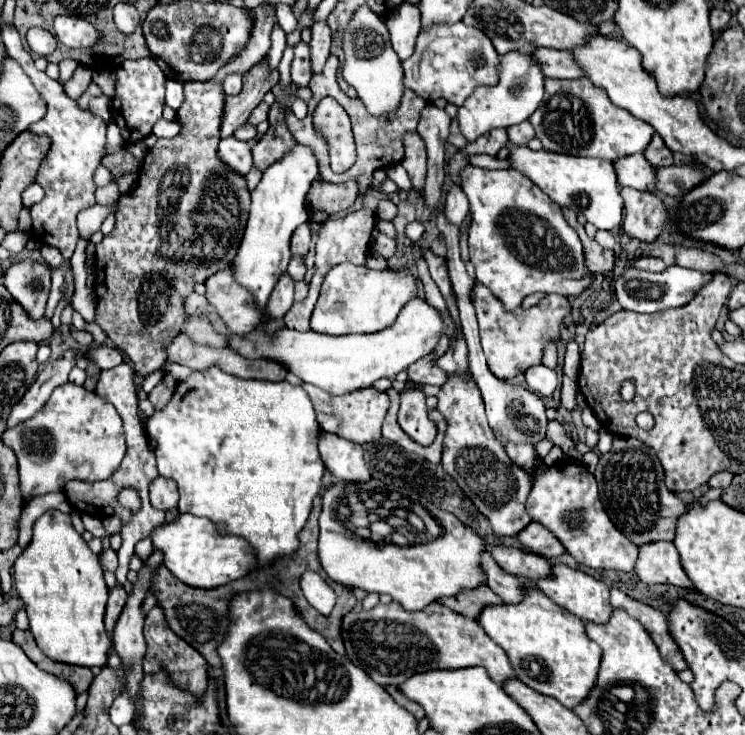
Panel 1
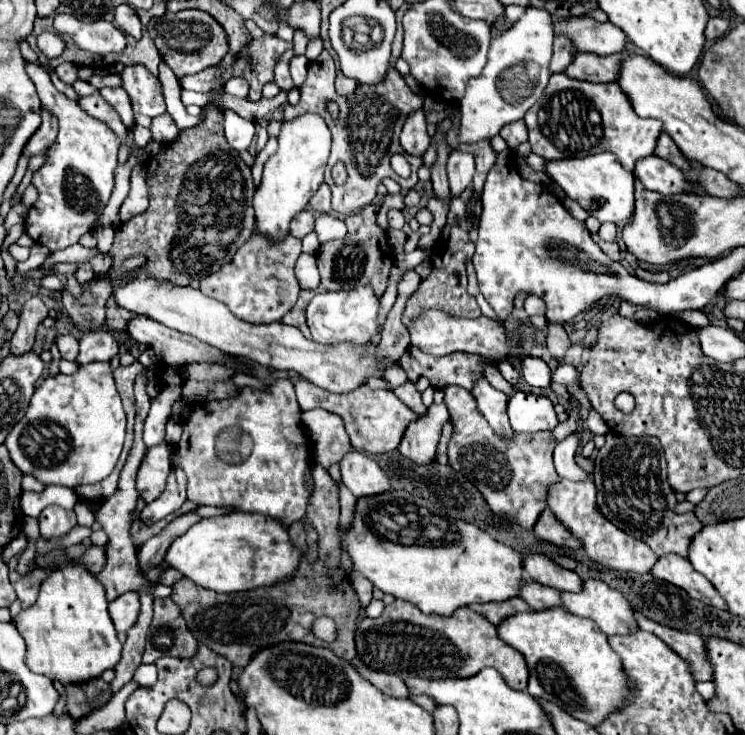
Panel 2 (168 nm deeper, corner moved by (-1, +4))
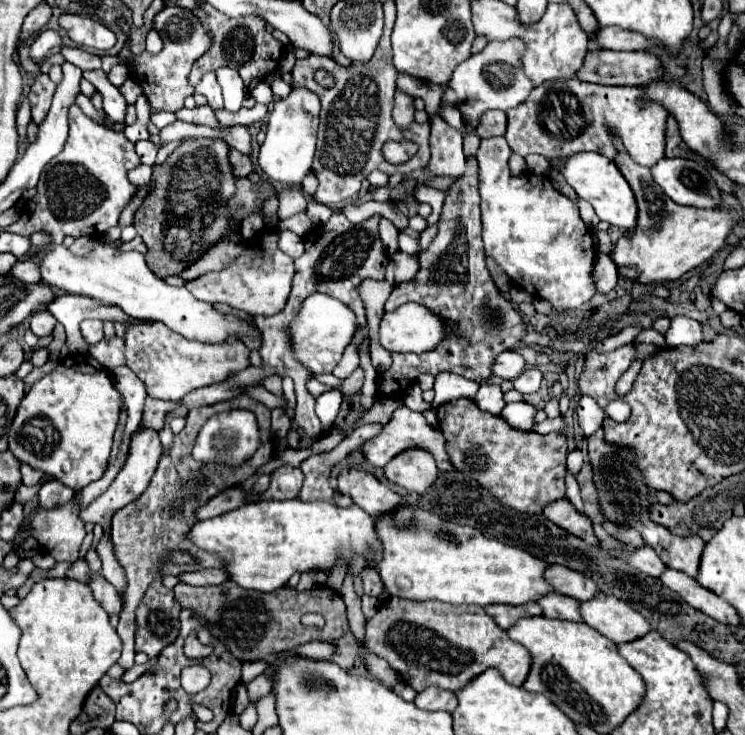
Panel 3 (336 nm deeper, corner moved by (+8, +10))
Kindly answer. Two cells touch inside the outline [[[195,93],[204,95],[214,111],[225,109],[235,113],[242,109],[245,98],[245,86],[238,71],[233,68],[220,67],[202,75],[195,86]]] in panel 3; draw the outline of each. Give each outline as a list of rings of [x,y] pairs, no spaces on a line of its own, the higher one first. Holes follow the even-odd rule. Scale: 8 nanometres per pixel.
[[[220,67],[215,71],[218,84],[221,86],[223,95],[223,109],[235,113],[242,109],[245,98],[245,86],[238,71],[233,68]]]
[[[215,71],[206,72],[195,86],[195,93],[204,95],[214,111],[223,109],[223,95]]]

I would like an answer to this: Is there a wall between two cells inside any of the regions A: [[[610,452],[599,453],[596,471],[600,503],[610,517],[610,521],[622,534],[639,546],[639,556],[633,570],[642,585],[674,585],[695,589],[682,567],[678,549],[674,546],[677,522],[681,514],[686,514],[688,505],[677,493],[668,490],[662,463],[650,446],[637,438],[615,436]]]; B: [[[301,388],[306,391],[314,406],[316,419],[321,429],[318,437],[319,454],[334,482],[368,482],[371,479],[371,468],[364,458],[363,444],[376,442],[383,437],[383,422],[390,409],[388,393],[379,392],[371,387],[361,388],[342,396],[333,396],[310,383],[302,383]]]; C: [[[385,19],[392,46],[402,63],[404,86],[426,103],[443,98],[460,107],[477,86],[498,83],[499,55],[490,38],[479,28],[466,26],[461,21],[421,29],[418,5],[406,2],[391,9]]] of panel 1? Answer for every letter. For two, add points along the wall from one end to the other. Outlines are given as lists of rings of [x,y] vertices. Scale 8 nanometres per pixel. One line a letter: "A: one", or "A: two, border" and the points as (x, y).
A: two, border (672, 542), (667, 540), (651, 541), (639, 547)
B: two, border (321, 431), (328, 431), (362, 445)
C: two, border (420, 28), (412, 52), (406, 59), (401, 61)

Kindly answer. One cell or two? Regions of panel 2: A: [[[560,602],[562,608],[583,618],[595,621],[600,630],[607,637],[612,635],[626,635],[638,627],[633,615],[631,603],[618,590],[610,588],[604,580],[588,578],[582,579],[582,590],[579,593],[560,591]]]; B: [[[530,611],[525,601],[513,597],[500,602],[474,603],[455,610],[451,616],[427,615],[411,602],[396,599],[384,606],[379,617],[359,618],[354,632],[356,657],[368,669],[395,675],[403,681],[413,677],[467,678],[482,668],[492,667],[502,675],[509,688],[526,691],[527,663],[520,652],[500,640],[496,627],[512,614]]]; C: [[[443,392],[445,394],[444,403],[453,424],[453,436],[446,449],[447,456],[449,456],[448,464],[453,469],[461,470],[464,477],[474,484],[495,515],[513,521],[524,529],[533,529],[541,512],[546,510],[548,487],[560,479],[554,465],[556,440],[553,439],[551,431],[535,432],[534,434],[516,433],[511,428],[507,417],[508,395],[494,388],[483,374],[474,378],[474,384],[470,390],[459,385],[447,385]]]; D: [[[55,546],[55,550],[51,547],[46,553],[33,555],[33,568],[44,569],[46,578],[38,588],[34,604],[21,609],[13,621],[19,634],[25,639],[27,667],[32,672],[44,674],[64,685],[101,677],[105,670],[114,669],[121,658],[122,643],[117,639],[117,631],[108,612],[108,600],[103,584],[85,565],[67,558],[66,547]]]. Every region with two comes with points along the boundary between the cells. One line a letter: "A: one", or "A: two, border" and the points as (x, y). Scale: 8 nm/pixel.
A: one
B: two, border (465, 607), (480, 613), (495, 627)
C: two, border (470, 390), (479, 412), (496, 434), (507, 439), (512, 438), (516, 433)
D: one

